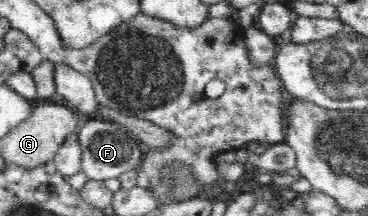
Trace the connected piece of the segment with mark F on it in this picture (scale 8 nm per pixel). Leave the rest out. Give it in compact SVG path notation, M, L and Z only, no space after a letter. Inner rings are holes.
M87 118L78 129L78 141L81 145L82 171L91 180L107 180L118 178L124 172L137 169L145 149L141 143L132 136L120 124L103 119Z

